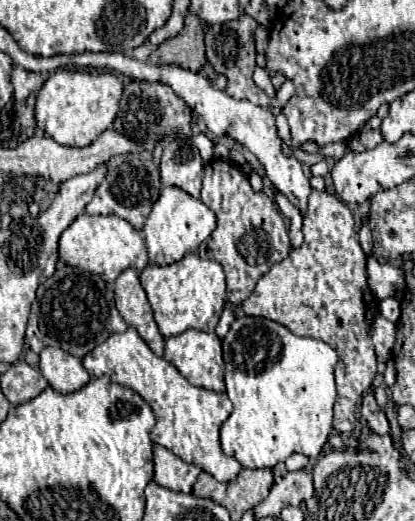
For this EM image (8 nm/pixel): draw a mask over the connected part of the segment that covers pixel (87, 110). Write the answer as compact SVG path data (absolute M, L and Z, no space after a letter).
M57 70L45 80L43 88L37 94L37 128L63 146L87 146L113 124L119 112L121 92L123 82L113 72L91 74L87 70Z

